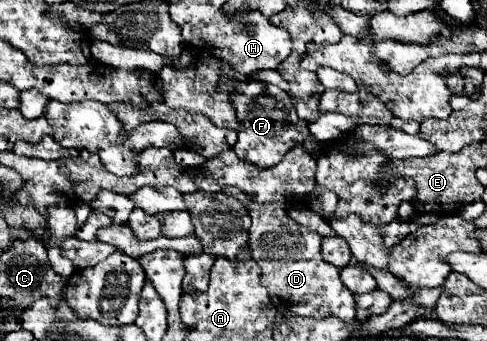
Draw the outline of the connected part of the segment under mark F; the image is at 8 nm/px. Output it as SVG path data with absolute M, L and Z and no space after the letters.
M257 81L237 83L231 93L231 103L241 123L239 139L233 145L233 151L257 167L273 167L291 147L303 143L311 135L309 127L297 119L289 95L275 85Z

